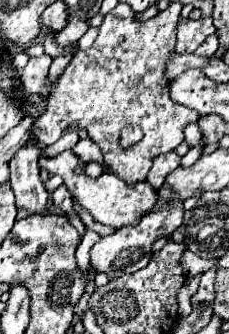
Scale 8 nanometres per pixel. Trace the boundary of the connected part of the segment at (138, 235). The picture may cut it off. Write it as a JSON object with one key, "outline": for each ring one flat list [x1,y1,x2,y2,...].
{"outline":[[172,201,159,211,151,211,147,217,141,219,139,225,135,227,123,227,101,237,93,247,91,247,91,265,95,271,107,273,111,279,121,277,125,273,135,273,137,269,143,269,153,253,153,243,161,237,169,237,175,229,183,223,184,207,181,201]]}

